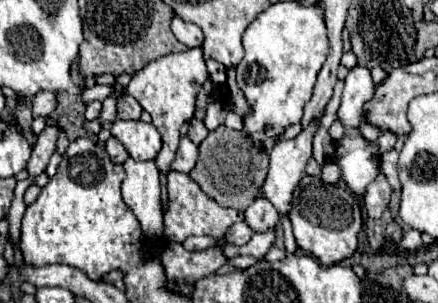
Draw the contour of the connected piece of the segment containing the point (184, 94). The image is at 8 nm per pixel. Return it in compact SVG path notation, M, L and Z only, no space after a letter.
M189 48L185 52L167 54L157 60L147 62L139 72L135 72L131 82L127 84L127 94L131 94L143 106L143 110L147 110L151 114L153 124L161 132L163 148L157 154L155 164L163 174L169 172L169 166L171 166L177 146L179 146L179 130L185 122L189 122L193 118L197 92L201 90L201 86L207 78L209 78L209 72L205 68L201 48Z

